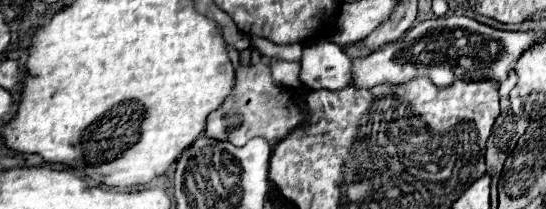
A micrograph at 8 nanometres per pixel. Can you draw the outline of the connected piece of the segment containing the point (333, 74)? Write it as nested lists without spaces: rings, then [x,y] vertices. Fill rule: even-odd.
[[[315,40],[303,48],[299,80],[311,90],[341,90],[351,86],[351,60],[327,40]]]

